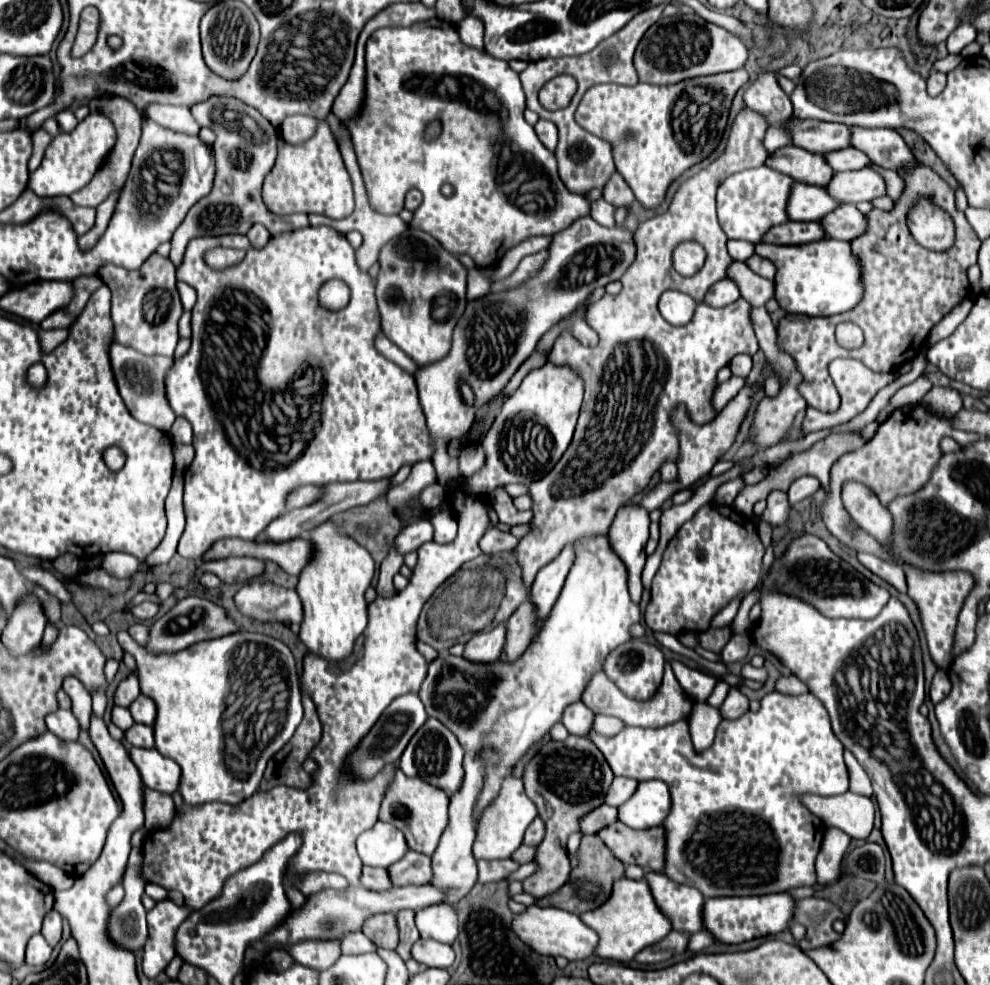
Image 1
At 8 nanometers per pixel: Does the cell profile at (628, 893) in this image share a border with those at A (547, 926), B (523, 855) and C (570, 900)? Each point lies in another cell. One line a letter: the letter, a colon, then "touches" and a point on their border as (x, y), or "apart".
A: touches (592, 929)
B: apart
C: touches (605, 901)

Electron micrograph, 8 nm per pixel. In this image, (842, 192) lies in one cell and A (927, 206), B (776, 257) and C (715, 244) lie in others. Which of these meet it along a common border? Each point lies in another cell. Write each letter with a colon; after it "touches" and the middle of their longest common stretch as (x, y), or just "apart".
A: apart
B: apart
C: apart

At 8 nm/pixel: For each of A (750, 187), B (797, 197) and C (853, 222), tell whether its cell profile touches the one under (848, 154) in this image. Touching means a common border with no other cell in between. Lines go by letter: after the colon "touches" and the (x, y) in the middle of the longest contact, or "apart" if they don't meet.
A: apart
B: apart
C: apart

